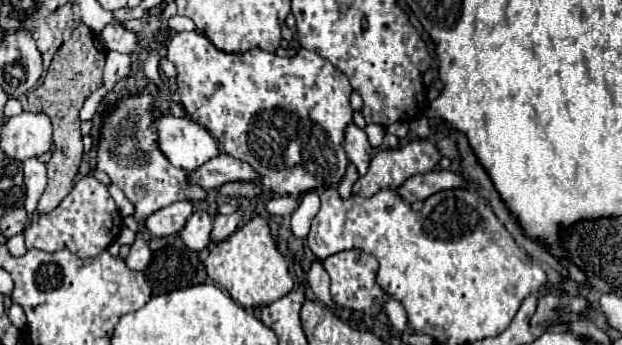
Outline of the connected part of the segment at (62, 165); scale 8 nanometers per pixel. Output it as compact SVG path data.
M79 24L73 30L73 36L69 42L63 42L63 46L57 50L49 72L39 88L29 92L29 104L31 112L43 112L53 122L53 156L47 162L49 170L49 184L39 200L37 214L49 214L55 210L61 200L73 190L73 180L77 176L81 156L83 156L83 144L79 134L79 110L83 102L103 84L103 68L105 68L105 48L99 42L99 36L93 34L85 24Z

